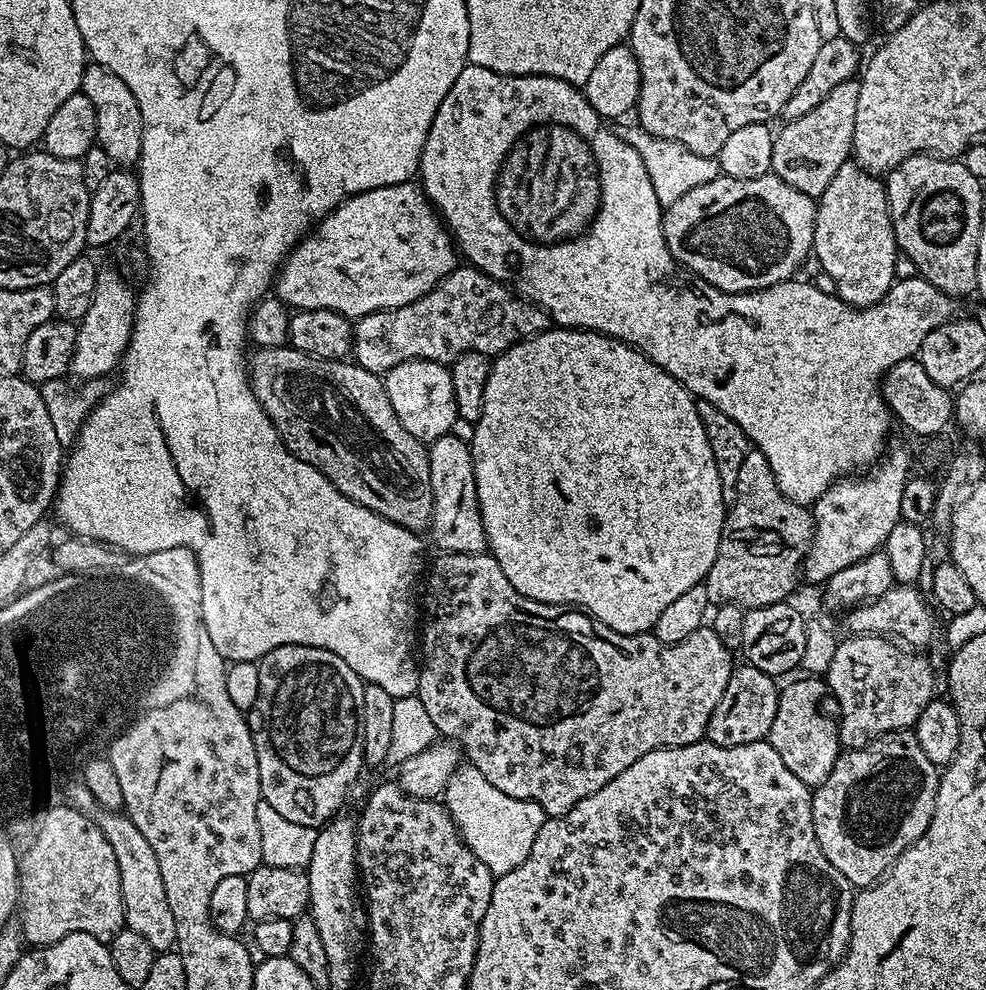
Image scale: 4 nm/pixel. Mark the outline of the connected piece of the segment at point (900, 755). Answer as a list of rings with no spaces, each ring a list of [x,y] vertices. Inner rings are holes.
[[[912,730],[889,732],[887,736],[879,736],[877,740],[872,740],[862,748],[849,748],[841,751],[840,757],[834,762],[834,770],[830,772],[830,778],[826,778],[826,782],[822,782],[819,788],[812,792],[814,834],[818,838],[818,846],[822,846],[822,854],[826,854],[826,858],[830,858],[830,866],[834,866],[834,870],[838,870],[838,874],[845,876],[857,889],[868,888],[870,885],[875,884],[877,880],[887,876],[888,871],[894,866],[896,859],[910,845],[918,842],[918,838],[922,838],[922,834],[926,834],[926,830],[930,826],[932,815],[934,814],[940,777],[941,773],[938,771],[937,764],[930,762],[930,758],[926,758],[926,754],[922,751],[922,746],[918,746],[916,733]]]

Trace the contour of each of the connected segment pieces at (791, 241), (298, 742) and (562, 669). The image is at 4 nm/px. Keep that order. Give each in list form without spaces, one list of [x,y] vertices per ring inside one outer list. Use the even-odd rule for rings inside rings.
[[[721,174],[702,186],[694,186],[694,190],[689,190],[688,193],[682,194],[682,198],[678,198],[678,202],[667,205],[664,213],[664,233],[674,258],[679,264],[684,265],[689,272],[700,276],[706,282],[713,284],[715,288],[723,290],[723,292],[756,292],[758,289],[765,288],[771,284],[793,279],[799,273],[796,271],[803,266],[804,259],[807,256],[809,259],[812,252],[817,207],[817,201],[813,197],[802,194],[802,190],[794,190],[794,186],[782,182],[782,178],[778,178],[775,174],[759,176],[758,178],[746,178],[745,180],[742,178],[730,178]]]
[[[278,646],[258,663],[258,698],[247,718],[258,754],[261,797],[288,821],[319,829],[343,809],[340,807],[349,799],[351,783],[365,767],[360,733],[365,683],[338,654],[314,646]],[[280,724],[284,724],[285,734],[292,736],[289,740],[272,740],[272,732],[278,731]]]
[[[487,551],[475,552],[474,554],[462,554],[461,552],[445,552],[437,555],[437,560],[431,561],[430,567],[426,572],[426,580],[428,576],[428,593],[422,596],[422,612],[428,615],[428,621],[422,624],[422,656],[423,660],[420,664],[420,686],[418,695],[422,706],[426,706],[426,714],[430,714],[430,722],[434,722],[437,733],[441,737],[447,738],[451,743],[457,745],[466,757],[467,763],[471,767],[482,770],[486,782],[498,786],[498,790],[502,790],[502,794],[510,794],[510,798],[522,798],[530,802],[538,802],[538,806],[542,806],[545,817],[565,816],[569,810],[578,802],[582,802],[582,798],[586,798],[590,794],[594,794],[598,790],[602,790],[602,786],[606,786],[606,782],[610,782],[614,778],[618,778],[618,774],[622,774],[622,770],[626,770],[630,766],[634,766],[634,762],[638,762],[638,758],[642,758],[646,754],[650,754],[659,748],[677,748],[678,746],[686,746],[687,744],[697,744],[699,740],[705,739],[708,731],[708,723],[714,714],[714,710],[718,706],[718,702],[722,702],[722,694],[726,690],[726,686],[732,677],[734,661],[732,661],[733,653],[722,642],[722,638],[718,638],[718,634],[714,634],[711,626],[705,626],[694,630],[694,634],[690,634],[690,638],[686,638],[677,644],[663,644],[655,634],[618,634],[618,630],[610,630],[610,626],[606,626],[600,620],[595,620],[593,616],[581,610],[576,606],[566,604],[547,604],[546,602],[538,602],[526,598],[522,594],[518,594],[518,590],[514,590],[514,586],[510,586],[510,578],[506,578],[506,574],[502,574],[502,566],[498,566],[498,562]]]

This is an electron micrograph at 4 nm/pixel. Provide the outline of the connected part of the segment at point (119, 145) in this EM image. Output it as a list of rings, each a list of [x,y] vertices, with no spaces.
[[[92,62],[84,69],[80,91],[86,94],[86,98],[90,98],[90,102],[94,102],[96,138],[99,148],[106,150],[106,154],[110,154],[113,165],[135,165],[142,154],[144,123],[138,98],[130,94],[130,86],[126,86],[126,82],[122,82],[122,78],[118,78],[118,74],[114,74],[112,69]]]

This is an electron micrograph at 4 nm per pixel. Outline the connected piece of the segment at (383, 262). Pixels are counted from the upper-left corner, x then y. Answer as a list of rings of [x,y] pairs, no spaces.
[[[409,182],[407,184],[391,184],[382,186],[374,190],[357,192],[355,196],[348,200],[343,200],[336,208],[333,208],[323,220],[313,227],[312,231],[284,257],[283,264],[280,265],[279,273],[274,281],[275,295],[279,296],[282,303],[288,305],[289,309],[299,310],[301,308],[329,308],[335,312],[341,312],[349,318],[359,318],[369,316],[371,312],[385,312],[387,308],[397,308],[406,306],[418,298],[422,298],[436,287],[441,280],[445,280],[448,275],[458,267],[458,249],[453,241],[452,233],[448,231],[440,213],[436,211],[433,203],[424,193],[423,187],[419,183]]]

